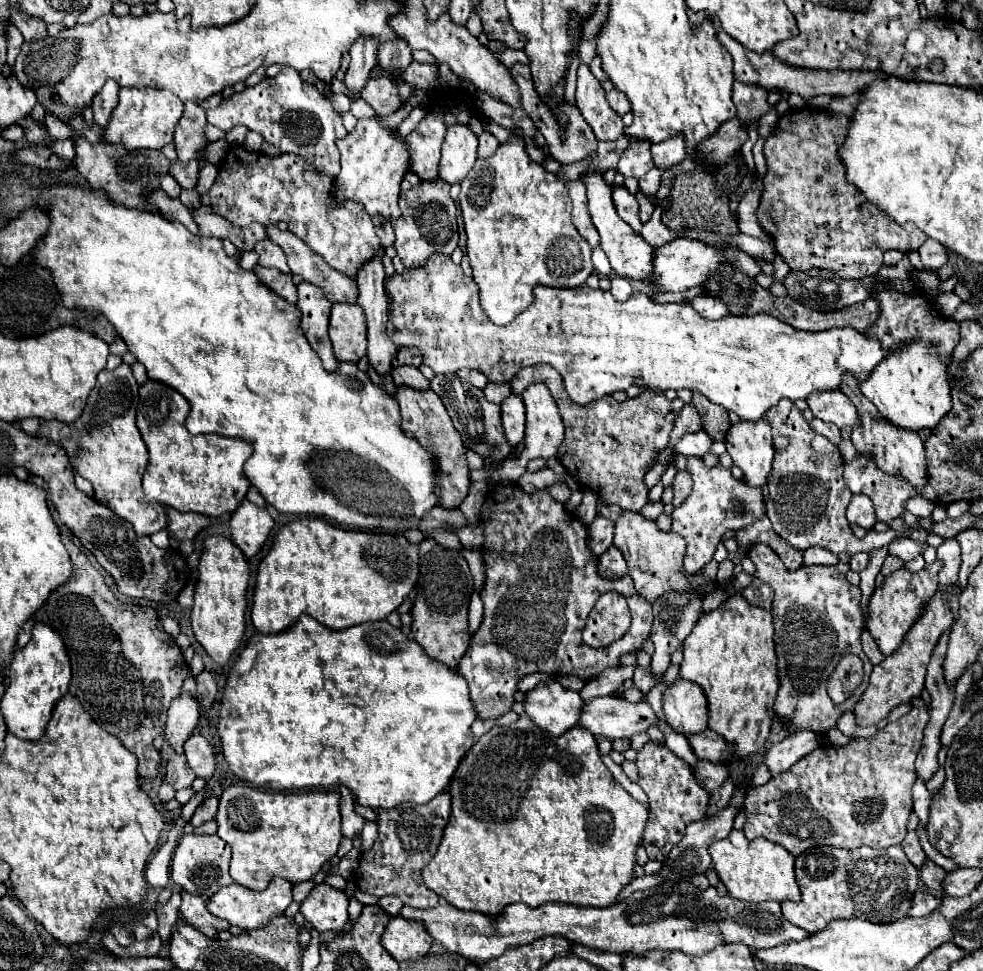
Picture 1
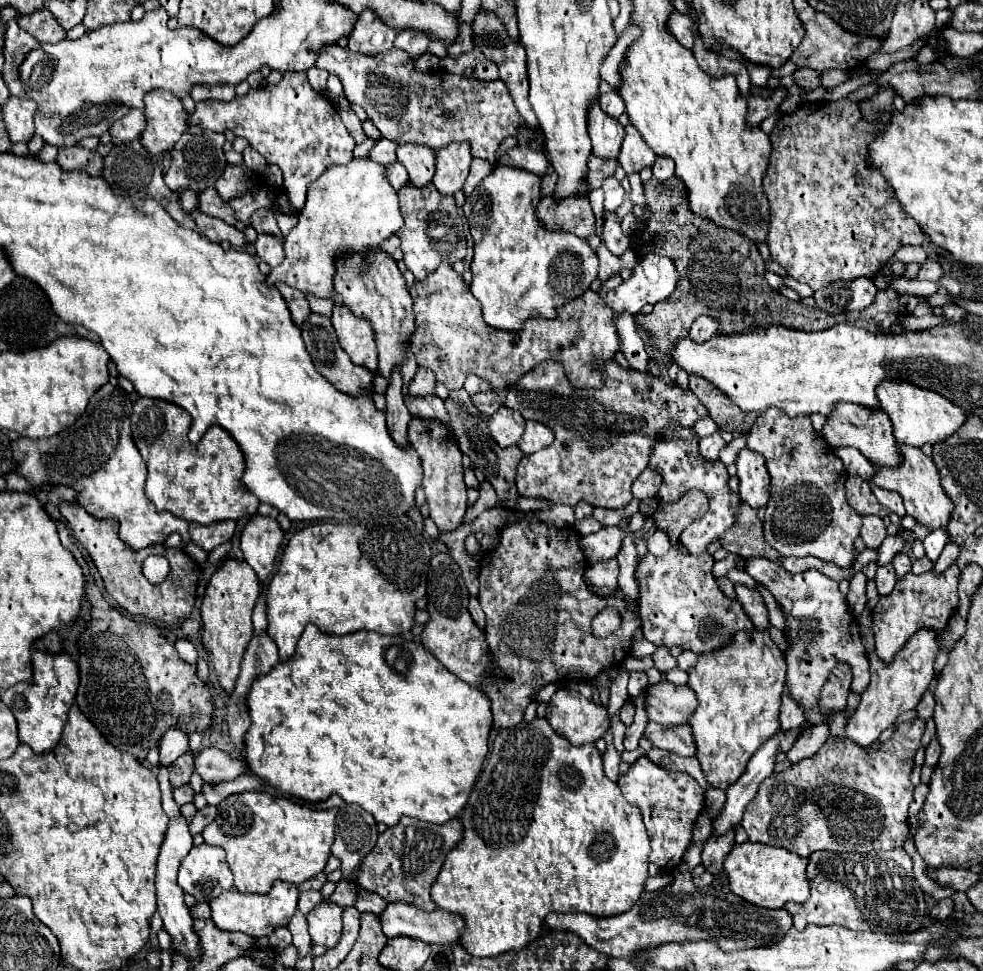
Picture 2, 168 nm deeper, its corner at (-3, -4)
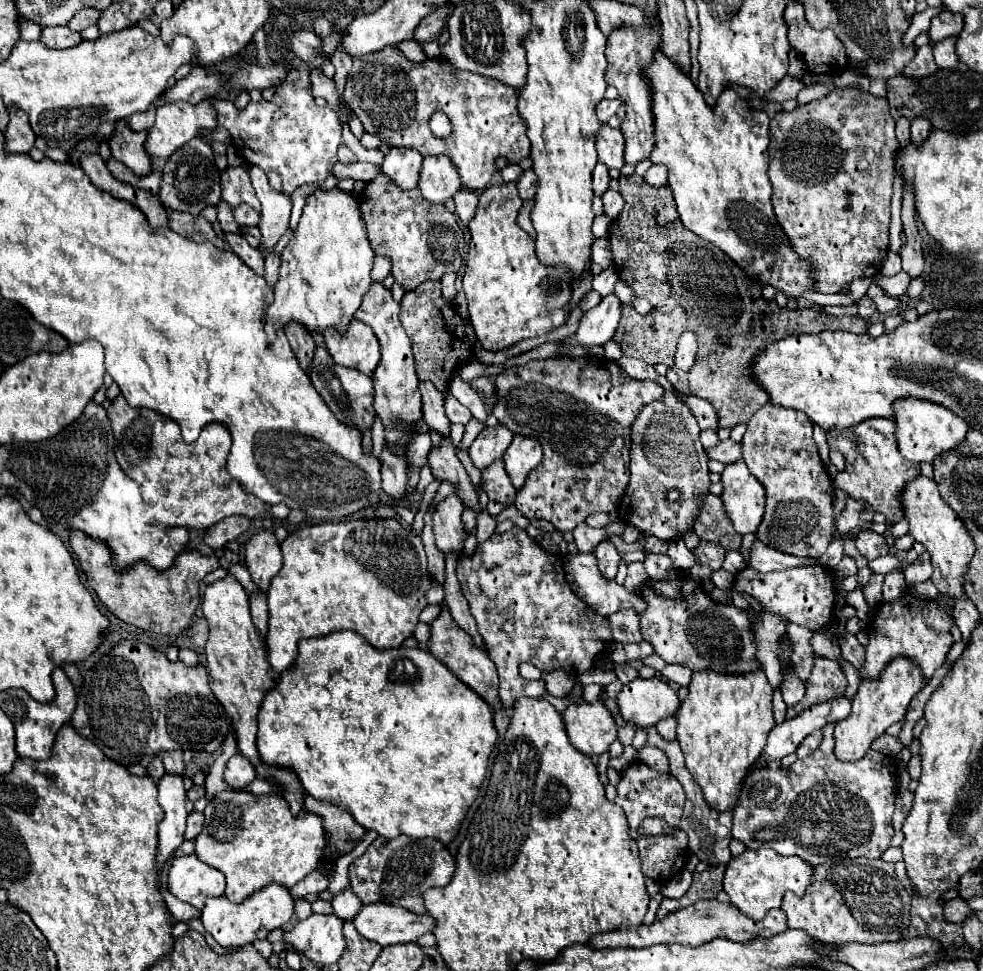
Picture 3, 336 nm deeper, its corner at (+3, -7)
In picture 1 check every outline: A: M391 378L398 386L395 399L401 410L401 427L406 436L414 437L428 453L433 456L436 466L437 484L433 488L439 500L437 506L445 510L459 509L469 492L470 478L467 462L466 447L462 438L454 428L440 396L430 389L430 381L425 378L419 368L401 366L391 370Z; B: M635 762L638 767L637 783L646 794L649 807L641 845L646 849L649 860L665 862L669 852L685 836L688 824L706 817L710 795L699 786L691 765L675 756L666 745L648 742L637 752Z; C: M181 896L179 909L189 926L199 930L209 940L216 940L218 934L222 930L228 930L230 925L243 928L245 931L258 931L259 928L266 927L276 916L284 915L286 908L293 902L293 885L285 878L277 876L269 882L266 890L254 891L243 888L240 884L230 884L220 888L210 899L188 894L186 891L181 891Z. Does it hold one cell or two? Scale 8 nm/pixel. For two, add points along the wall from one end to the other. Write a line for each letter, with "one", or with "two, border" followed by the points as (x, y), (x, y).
A: two, border (398, 387), (407, 386), (415, 390), (429, 389)
B: one
C: two, border (208, 899), (206, 908), (214, 915), (225, 919), (231, 924)

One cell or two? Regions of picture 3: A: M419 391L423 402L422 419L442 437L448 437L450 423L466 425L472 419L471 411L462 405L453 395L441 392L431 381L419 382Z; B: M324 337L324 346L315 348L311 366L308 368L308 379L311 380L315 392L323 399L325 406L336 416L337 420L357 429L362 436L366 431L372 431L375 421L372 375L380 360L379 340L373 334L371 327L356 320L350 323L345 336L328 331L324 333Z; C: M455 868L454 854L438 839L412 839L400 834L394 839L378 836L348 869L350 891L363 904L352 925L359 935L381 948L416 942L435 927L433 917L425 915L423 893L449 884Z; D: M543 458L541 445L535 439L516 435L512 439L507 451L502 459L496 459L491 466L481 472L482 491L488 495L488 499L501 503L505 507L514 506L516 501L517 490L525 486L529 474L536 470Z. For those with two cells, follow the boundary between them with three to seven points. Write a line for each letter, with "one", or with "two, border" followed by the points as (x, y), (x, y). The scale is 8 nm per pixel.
A: two, border (445, 393), (444, 413), (450, 422)
B: two, border (324, 345), (334, 362), (342, 366), (355, 368), (371, 377)
C: two, border (363, 905), (379, 901), (402, 906), (416, 914), (424, 914)
D: two, border (502, 459), (504, 471), (516, 490)

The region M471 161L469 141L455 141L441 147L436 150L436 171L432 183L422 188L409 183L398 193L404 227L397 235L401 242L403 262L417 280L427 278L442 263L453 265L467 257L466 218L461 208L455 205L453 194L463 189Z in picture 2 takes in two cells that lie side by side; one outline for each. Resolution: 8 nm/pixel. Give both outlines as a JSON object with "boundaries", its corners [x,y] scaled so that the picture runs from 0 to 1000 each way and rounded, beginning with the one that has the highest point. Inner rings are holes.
{"boundaries":[[[[463,145],[444,154],[444,176],[439,188],[449,201],[461,201],[471,195],[480,166],[477,145]]],[[[416,188],[405,199],[405,205],[411,226],[411,234],[404,240],[410,270],[424,288],[434,286],[450,271],[461,273],[473,268],[475,230],[469,214],[463,211],[461,201],[449,201],[440,188],[430,191],[429,194]]]]}

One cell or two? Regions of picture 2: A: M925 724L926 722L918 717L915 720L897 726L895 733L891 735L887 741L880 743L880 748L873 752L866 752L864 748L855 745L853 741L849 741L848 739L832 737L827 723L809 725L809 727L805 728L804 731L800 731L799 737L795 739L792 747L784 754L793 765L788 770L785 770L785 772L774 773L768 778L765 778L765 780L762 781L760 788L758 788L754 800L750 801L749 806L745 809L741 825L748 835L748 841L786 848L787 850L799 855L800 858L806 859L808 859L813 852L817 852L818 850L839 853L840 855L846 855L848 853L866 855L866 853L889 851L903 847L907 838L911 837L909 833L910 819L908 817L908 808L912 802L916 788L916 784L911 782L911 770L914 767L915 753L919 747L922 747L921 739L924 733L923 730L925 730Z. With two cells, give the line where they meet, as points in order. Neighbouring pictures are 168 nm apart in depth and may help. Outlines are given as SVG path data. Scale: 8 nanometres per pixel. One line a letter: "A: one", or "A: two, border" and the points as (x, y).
A: two, border (830, 736), (813, 755), (793, 764)

